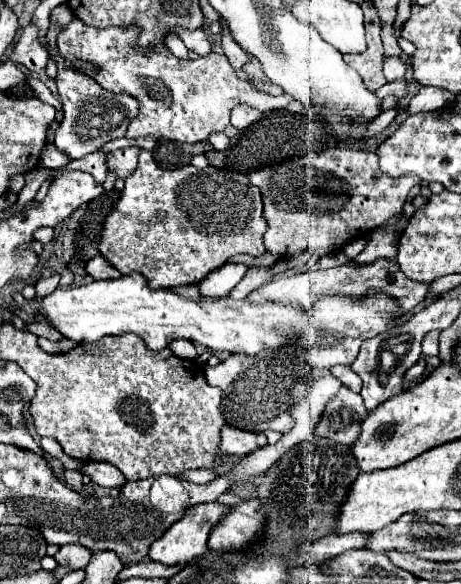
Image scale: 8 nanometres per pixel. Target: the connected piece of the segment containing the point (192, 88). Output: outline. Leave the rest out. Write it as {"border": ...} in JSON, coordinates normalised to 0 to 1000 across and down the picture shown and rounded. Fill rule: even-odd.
{"border":[[[161,29],[152,43],[134,53],[134,98],[143,101],[148,118],[165,115],[165,104],[204,111],[204,139],[226,149],[230,156],[243,159],[273,159],[291,166],[304,176],[304,190],[295,197],[295,207],[282,211],[273,235],[351,235],[351,238],[373,238],[373,241],[395,241],[395,245],[430,245],[447,241],[456,228],[464,224],[486,224],[499,214],[499,190],[516,176],[542,176],[547,183],[564,190],[590,190],[590,187],[612,187],[638,170],[627,163],[590,166],[577,159],[560,159],[547,152],[538,139],[525,139],[512,132],[499,104],[486,94],[473,91],[451,91],[430,101],[386,101],[364,87],[356,74],[343,74],[317,87],[312,80],[299,80],[299,60],[304,46],[299,43],[278,43],[278,46],[230,46],[230,50],[208,50]]]}

